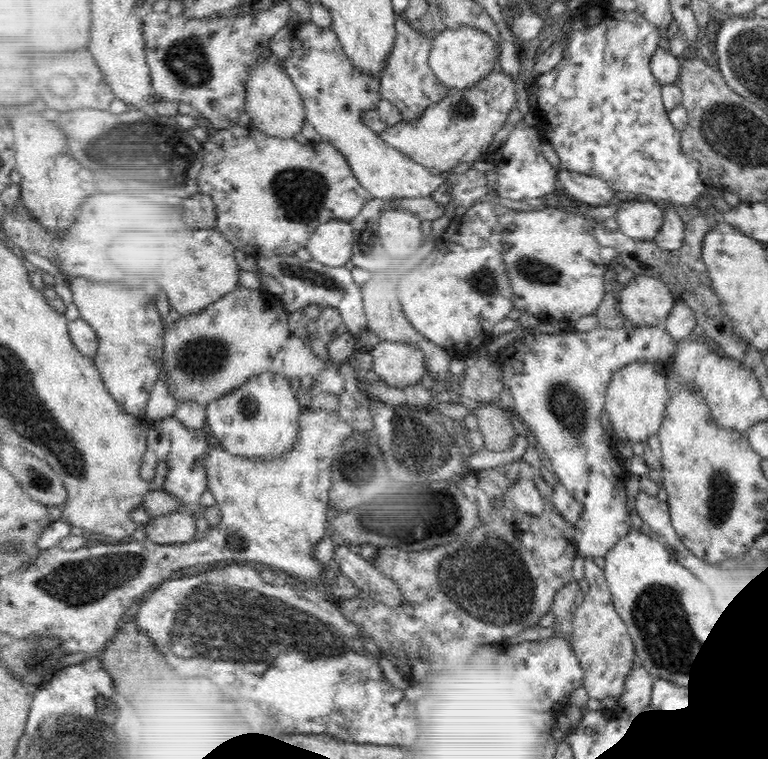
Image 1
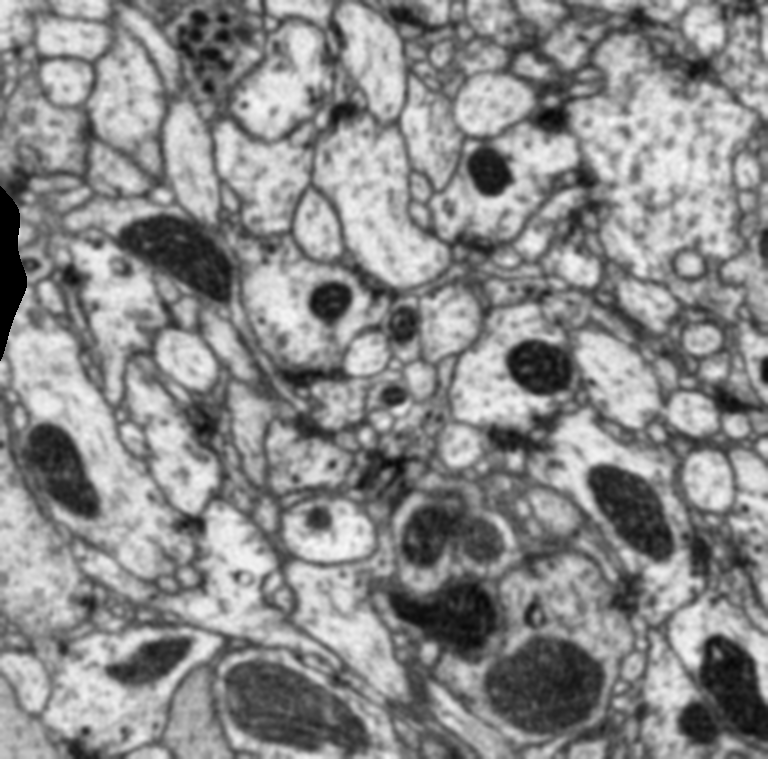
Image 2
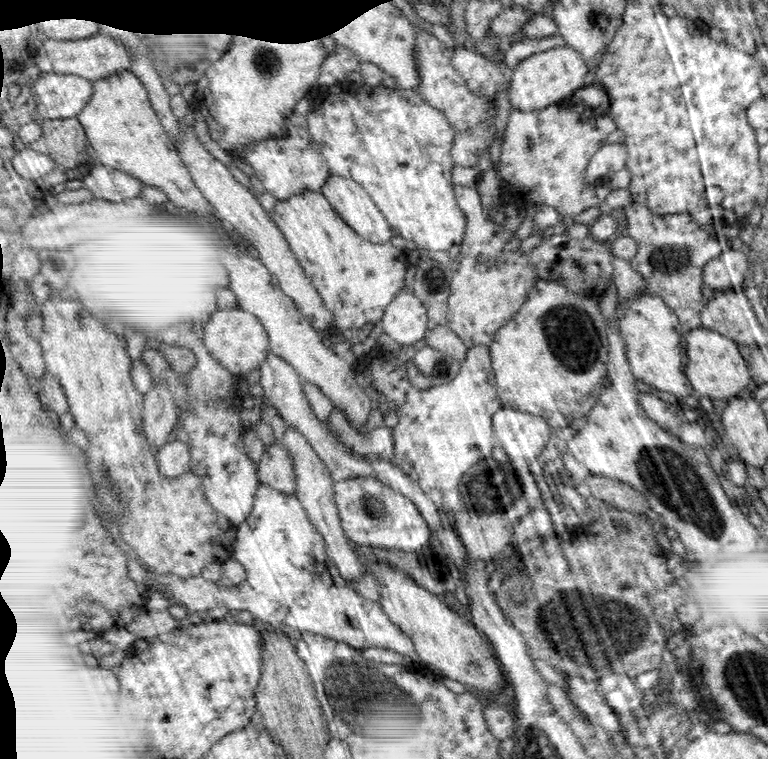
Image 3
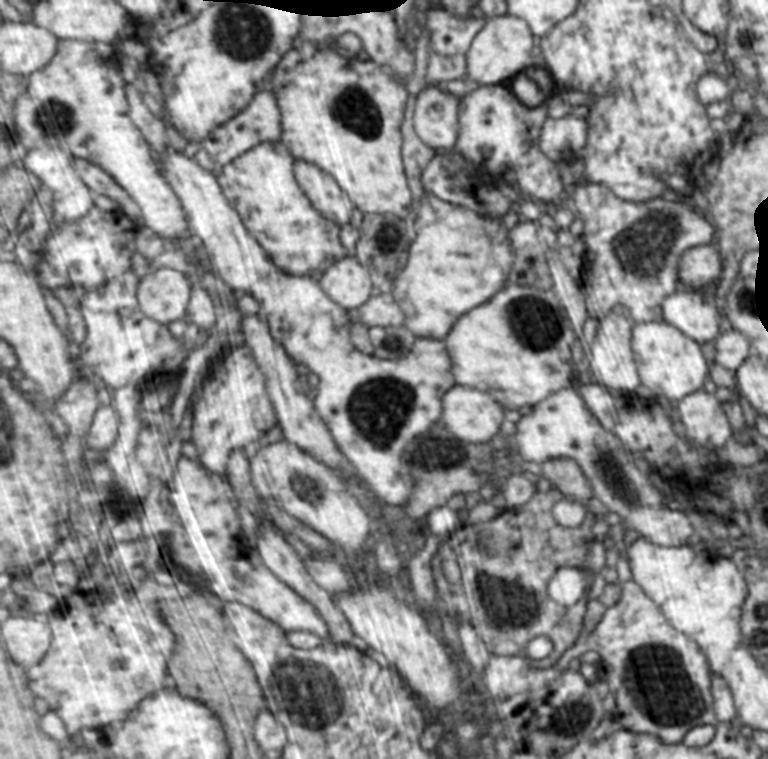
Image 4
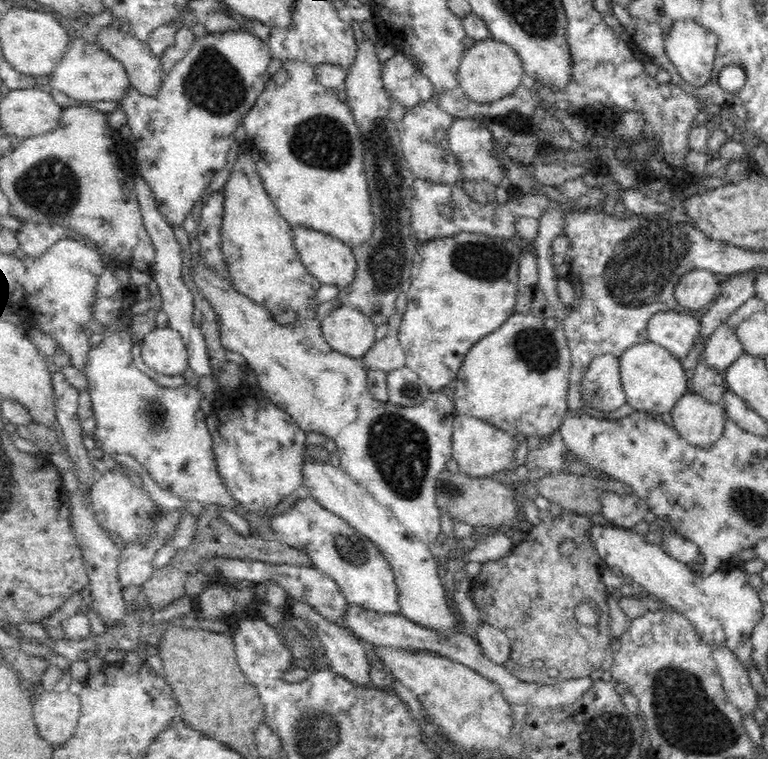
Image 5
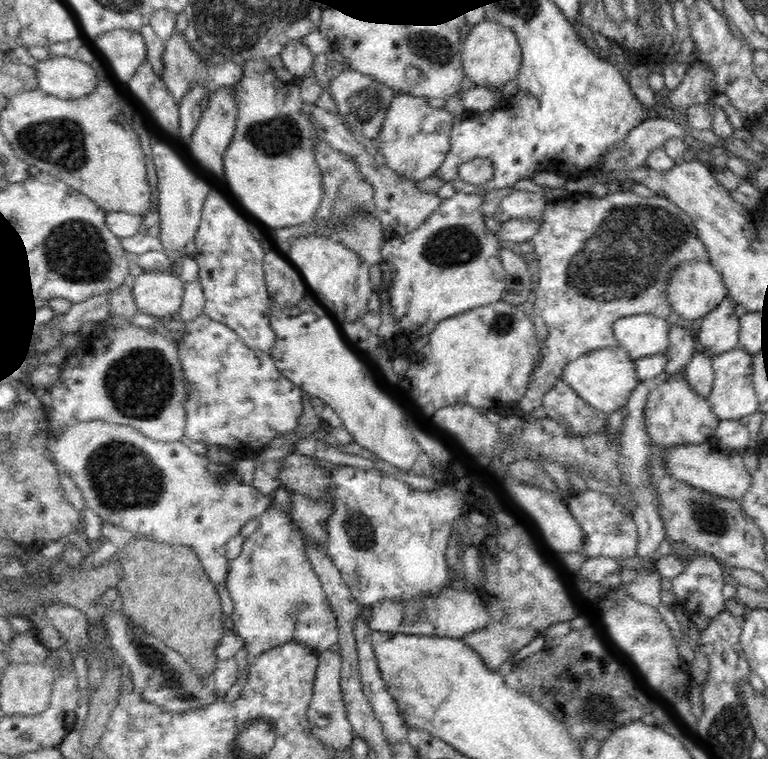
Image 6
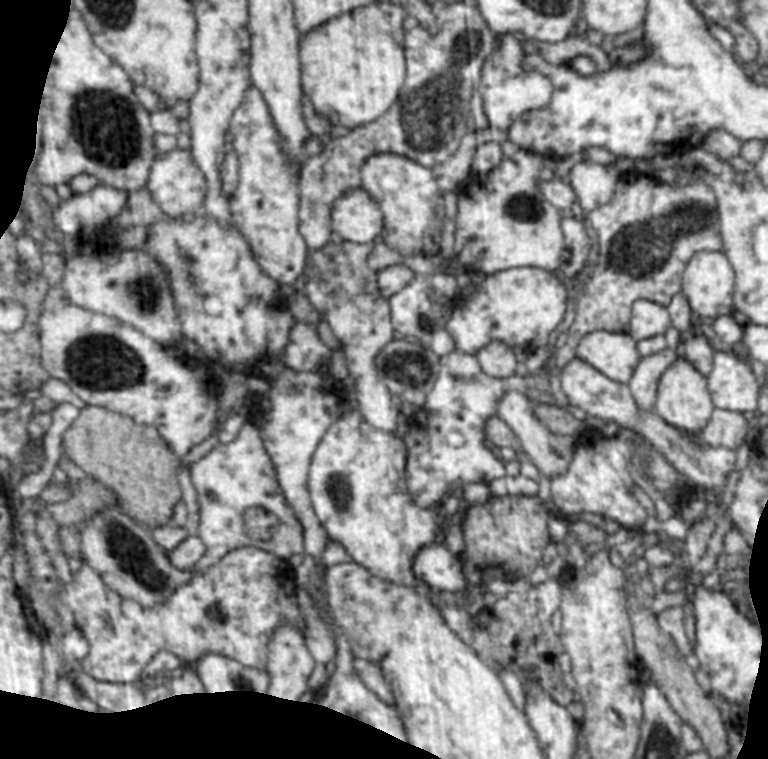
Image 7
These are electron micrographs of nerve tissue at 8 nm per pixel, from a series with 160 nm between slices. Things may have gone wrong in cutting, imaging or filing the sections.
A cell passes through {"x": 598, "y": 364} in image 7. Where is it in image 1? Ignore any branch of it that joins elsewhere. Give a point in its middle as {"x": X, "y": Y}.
{"x": 645, "y": 302}

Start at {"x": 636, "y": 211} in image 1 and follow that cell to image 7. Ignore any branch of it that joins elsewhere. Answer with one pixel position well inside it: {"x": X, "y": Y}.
{"x": 708, "y": 281}

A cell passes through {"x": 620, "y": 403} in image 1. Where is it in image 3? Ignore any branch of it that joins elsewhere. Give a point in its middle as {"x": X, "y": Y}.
{"x": 747, "y": 432}

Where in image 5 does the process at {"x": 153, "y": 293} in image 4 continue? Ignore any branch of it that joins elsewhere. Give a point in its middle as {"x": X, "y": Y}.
{"x": 166, "y": 351}

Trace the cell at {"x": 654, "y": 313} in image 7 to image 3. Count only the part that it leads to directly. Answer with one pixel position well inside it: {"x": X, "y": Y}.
{"x": 730, "y": 315}

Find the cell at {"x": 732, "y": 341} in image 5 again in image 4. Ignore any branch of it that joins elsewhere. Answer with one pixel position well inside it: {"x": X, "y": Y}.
{"x": 731, "y": 349}

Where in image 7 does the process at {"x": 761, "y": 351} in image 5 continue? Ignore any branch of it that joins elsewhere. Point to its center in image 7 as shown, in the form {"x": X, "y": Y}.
{"x": 765, "y": 344}

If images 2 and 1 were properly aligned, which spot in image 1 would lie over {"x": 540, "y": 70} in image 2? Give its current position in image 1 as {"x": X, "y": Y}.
{"x": 506, "y": 16}

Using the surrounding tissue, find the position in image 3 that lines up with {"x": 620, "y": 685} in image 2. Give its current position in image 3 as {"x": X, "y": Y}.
{"x": 676, "y": 636}

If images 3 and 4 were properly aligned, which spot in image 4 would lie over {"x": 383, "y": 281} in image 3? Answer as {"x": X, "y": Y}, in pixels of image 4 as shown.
{"x": 329, "y": 245}

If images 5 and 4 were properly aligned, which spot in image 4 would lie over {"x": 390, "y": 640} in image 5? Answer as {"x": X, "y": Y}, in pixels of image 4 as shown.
{"x": 369, "y": 608}

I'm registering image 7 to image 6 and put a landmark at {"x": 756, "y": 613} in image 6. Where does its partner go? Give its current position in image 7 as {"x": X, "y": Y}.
{"x": 721, "y": 616}

